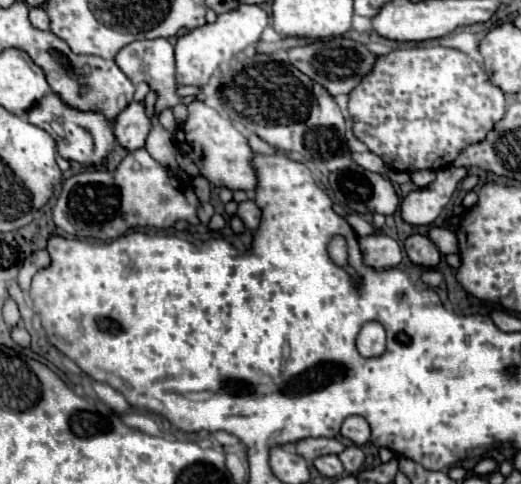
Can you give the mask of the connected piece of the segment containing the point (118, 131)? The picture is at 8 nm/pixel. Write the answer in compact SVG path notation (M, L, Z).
M130 103L114 123L114 139L128 151L144 147L146 135L150 133L150 119L144 113L144 103Z

